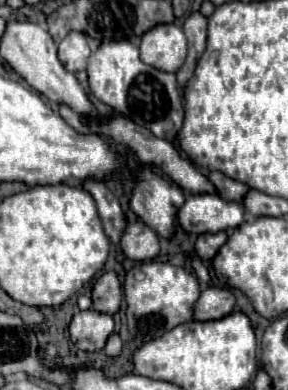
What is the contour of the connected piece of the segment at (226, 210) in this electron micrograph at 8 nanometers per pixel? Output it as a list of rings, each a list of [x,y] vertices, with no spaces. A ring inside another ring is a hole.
[[[217,193],[189,195],[179,209],[179,223],[187,233],[217,233],[231,231],[241,225],[245,207],[239,201],[225,201]]]

